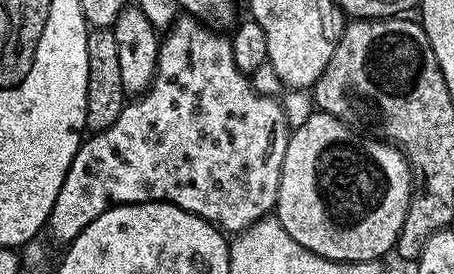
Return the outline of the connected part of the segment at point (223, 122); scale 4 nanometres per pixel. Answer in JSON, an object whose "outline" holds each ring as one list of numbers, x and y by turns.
{"outline":[[191,16,177,17,167,33,163,35,158,52,156,75,152,77,151,86,143,94,125,101,118,120,114,120,114,124,110,124,110,128,97,130,81,141,78,152,70,164,70,172,66,172,66,180,62,180,58,200,54,200,54,208,48,217,46,234,49,234,54,241,61,242,61,244,73,242,82,232,82,228,86,228,86,224,90,224,90,220,98,220,98,216,102,216,102,212,106,212,112,206,134,204,135,202,169,202,186,212,205,218,221,231,249,230,261,218,269,217,273,213,278,196,280,169,282,168,282,160,286,156,289,133,290,127,284,115,283,105,275,97,259,94,252,87,251,77,242,73,238,64,234,64,231,37,227,33,217,32,211,25,201,22,198,18]]}

